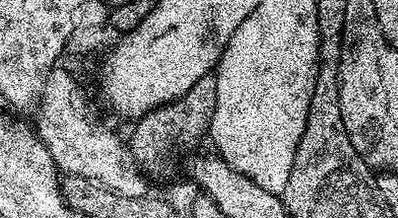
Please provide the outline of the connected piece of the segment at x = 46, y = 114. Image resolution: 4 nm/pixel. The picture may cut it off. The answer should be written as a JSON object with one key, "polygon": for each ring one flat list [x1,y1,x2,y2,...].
{"polygon":[[63,65,53,67,45,77,44,92,40,95,35,115,34,131,56,162,57,172,88,179,122,197,145,197,149,194,149,176,137,168,125,140,123,143,114,132,96,124,95,117,88,112,83,89]]}

